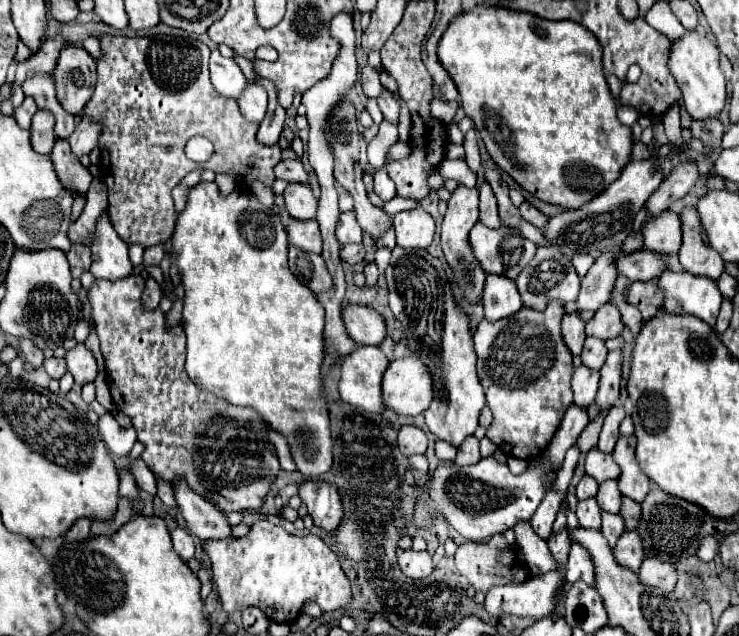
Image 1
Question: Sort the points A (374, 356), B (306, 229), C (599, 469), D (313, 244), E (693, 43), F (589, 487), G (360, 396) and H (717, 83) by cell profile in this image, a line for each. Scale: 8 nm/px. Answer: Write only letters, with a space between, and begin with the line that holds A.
A G
B D
C
E H
F

